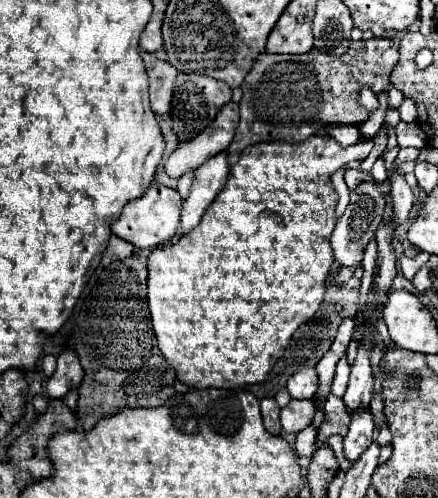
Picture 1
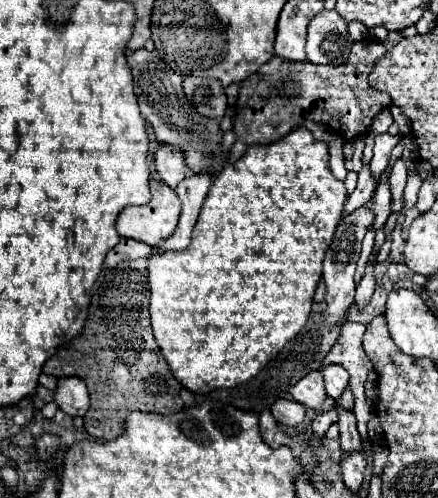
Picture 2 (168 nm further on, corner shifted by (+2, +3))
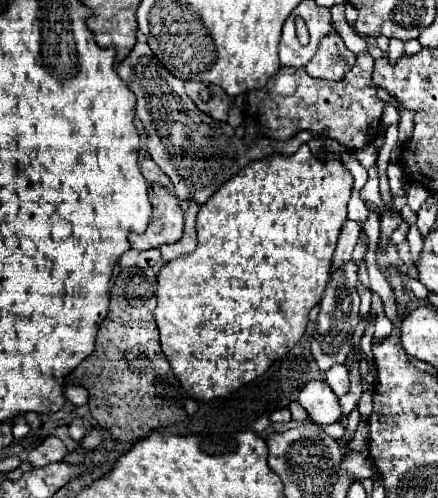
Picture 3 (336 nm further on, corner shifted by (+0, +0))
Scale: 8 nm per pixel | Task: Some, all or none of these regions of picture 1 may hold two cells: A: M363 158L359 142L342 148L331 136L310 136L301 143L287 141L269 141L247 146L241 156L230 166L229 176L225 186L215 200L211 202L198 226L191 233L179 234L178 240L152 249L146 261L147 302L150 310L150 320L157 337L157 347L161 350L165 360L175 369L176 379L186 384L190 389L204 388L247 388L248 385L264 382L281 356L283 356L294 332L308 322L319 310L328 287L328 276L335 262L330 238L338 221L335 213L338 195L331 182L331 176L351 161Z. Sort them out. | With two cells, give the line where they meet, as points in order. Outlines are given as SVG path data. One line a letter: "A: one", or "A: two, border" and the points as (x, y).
A: one

